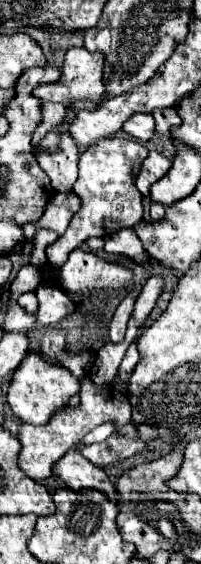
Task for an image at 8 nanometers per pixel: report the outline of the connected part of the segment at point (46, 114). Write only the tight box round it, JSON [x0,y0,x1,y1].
[33,102,65,146]

